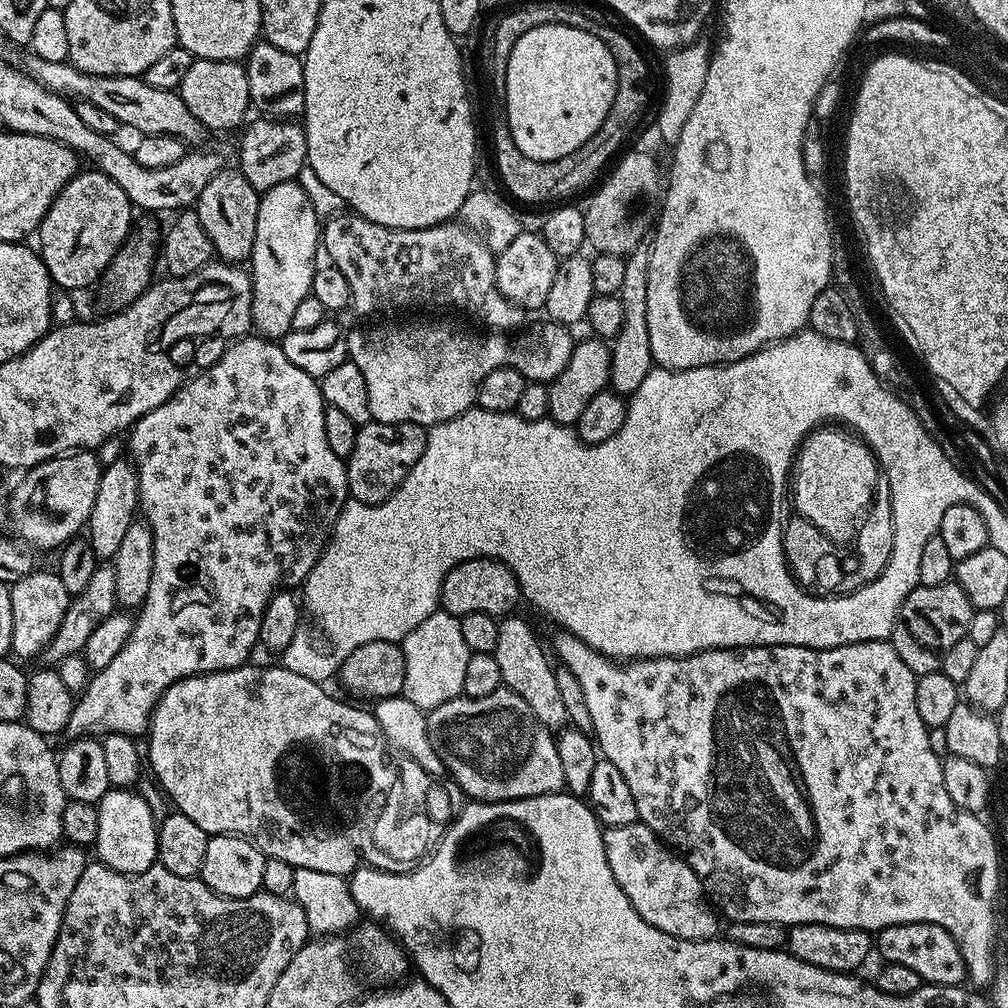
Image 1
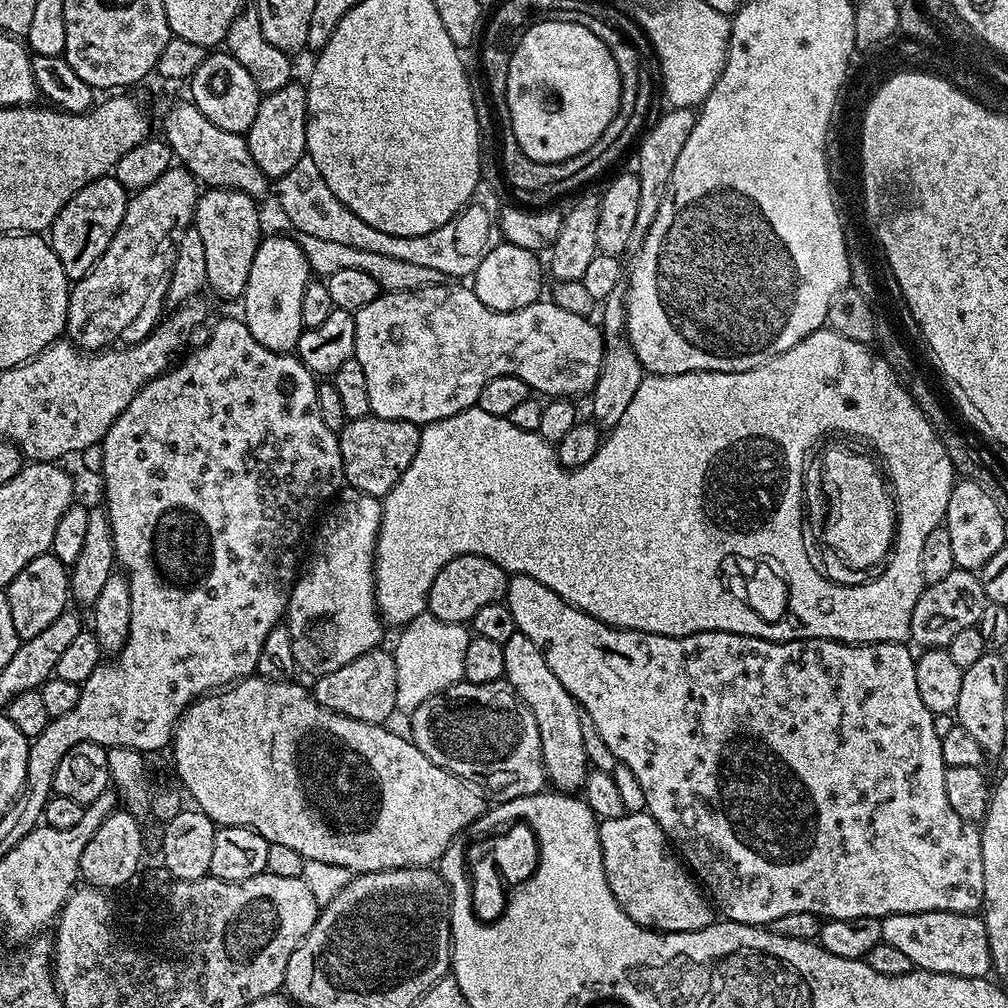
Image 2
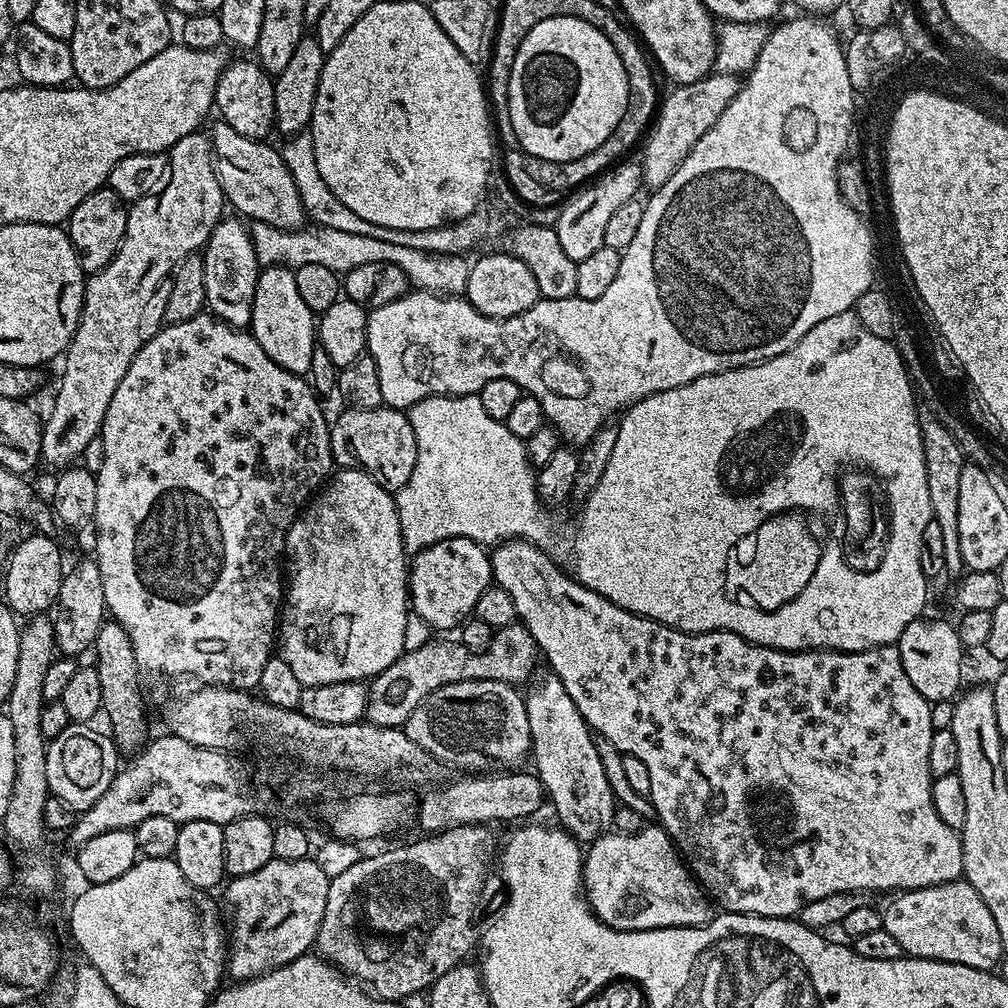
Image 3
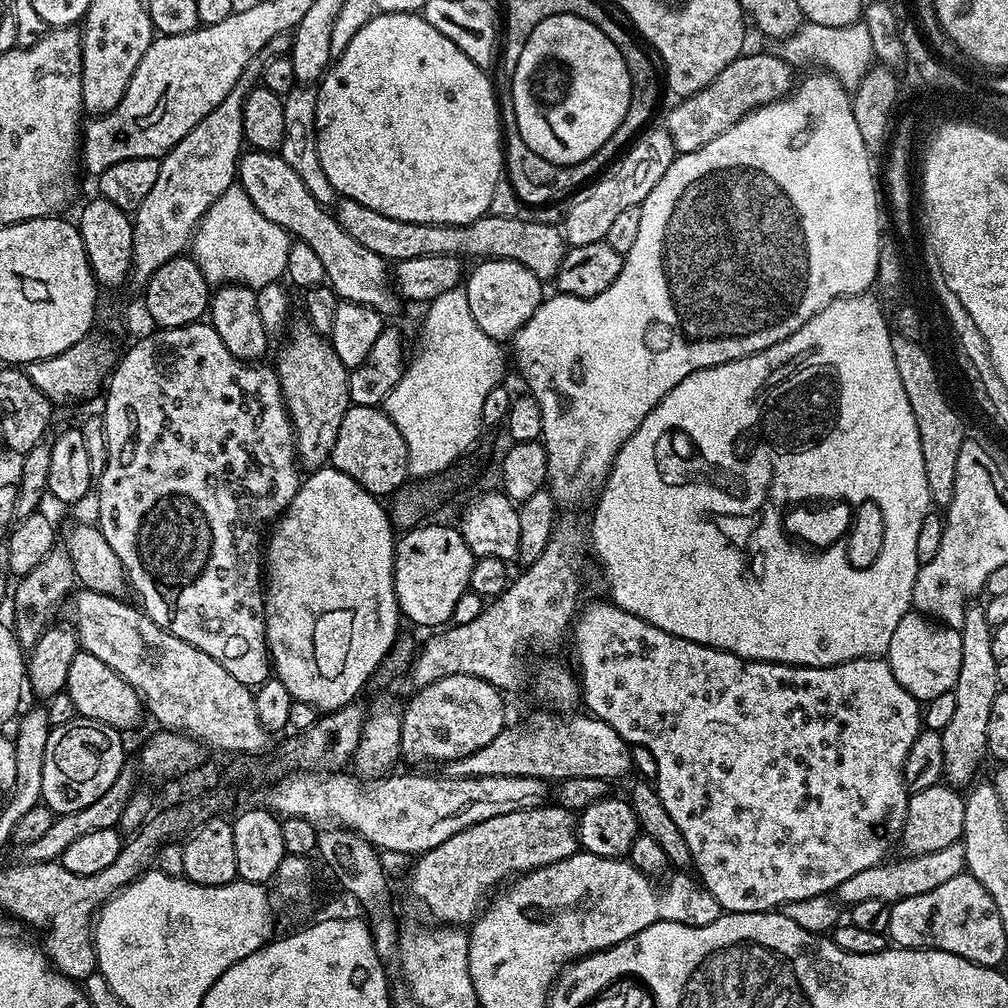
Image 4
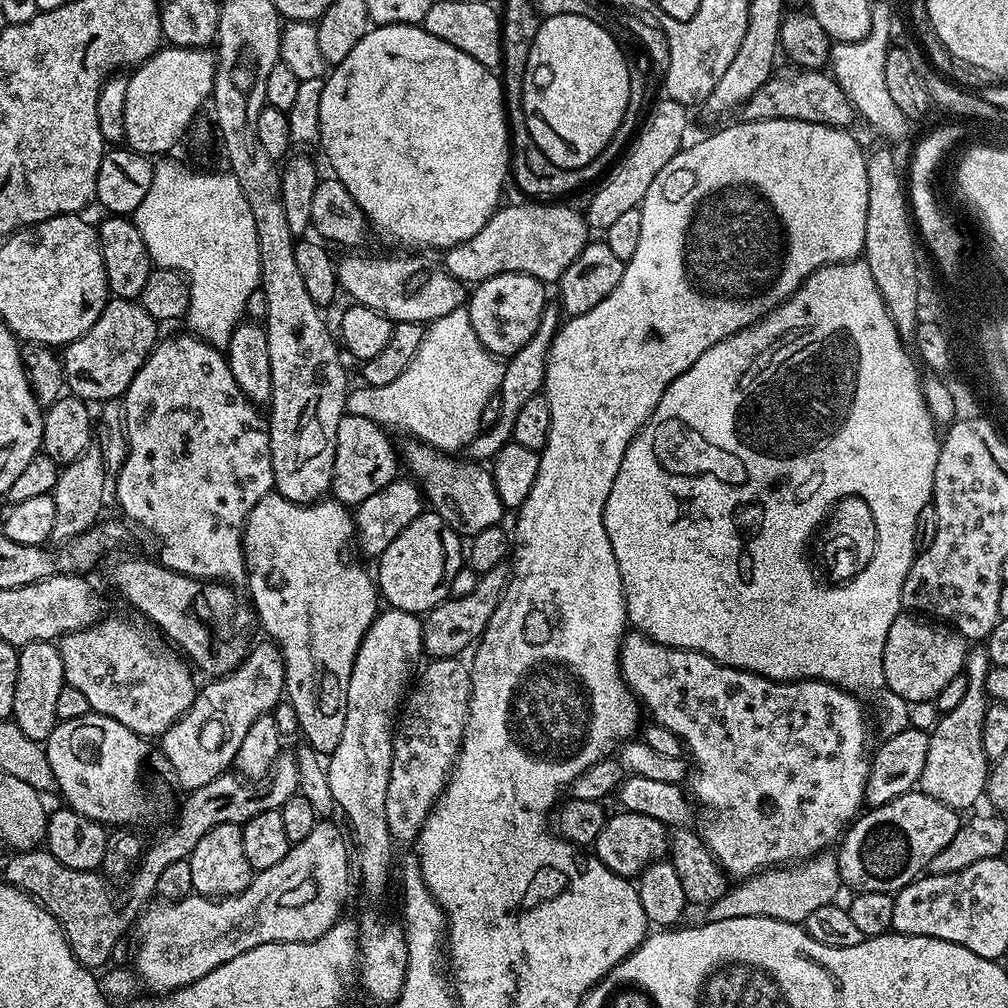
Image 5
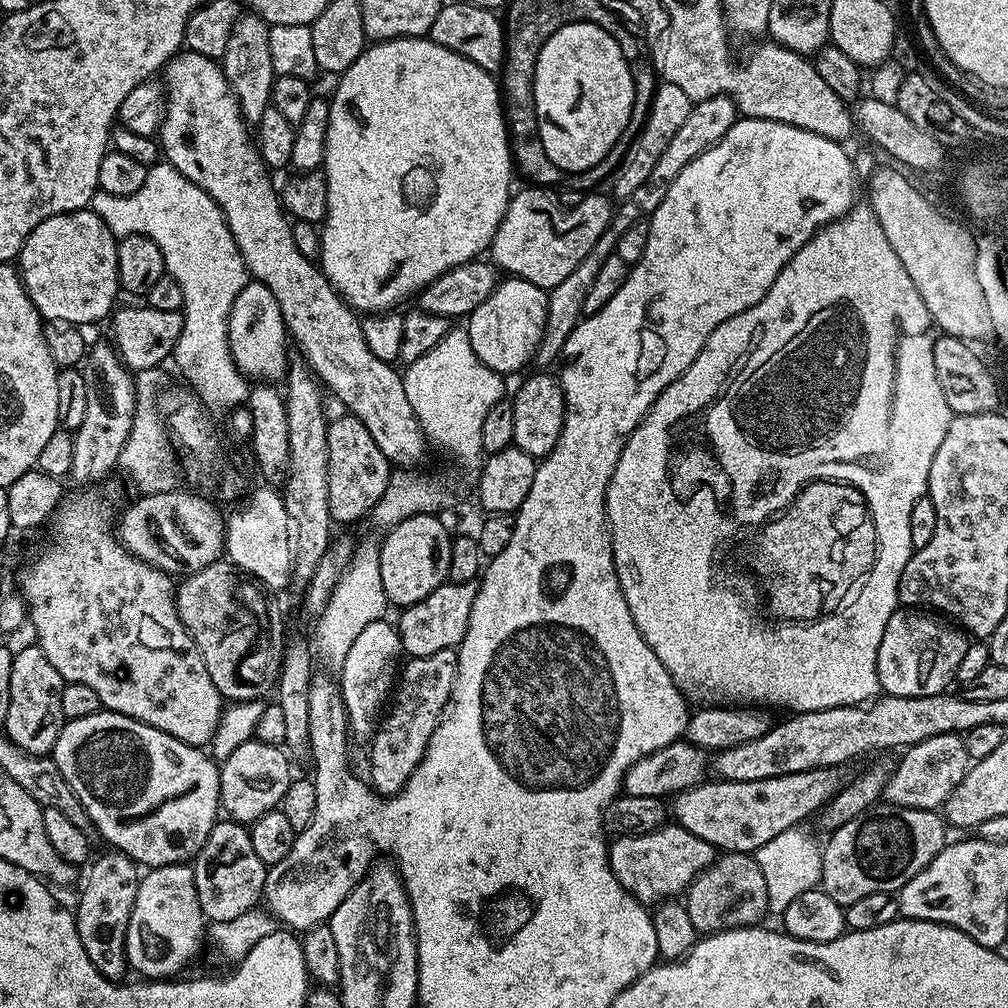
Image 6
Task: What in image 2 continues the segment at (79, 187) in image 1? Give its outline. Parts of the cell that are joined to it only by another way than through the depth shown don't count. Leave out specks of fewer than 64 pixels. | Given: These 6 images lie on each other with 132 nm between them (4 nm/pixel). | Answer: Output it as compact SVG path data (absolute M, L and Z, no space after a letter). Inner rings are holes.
M109 174L82 186L82 190L78 190L78 194L74 194L74 198L70 198L66 206L62 206L50 229L50 243L54 254L58 254L58 262L62 262L62 270L66 270L69 281L82 279L95 266L98 258L102 258L114 234L118 234L118 226L122 226L129 199L128 189L116 180L115 175Z

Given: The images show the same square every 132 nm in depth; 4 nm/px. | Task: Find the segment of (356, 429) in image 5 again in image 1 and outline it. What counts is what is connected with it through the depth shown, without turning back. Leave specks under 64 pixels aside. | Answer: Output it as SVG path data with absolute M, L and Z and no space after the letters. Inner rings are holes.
M373 422L357 427L354 448L346 459L348 490L351 499L363 504L380 504L400 489L414 462L426 450L428 434L425 425L417 422Z

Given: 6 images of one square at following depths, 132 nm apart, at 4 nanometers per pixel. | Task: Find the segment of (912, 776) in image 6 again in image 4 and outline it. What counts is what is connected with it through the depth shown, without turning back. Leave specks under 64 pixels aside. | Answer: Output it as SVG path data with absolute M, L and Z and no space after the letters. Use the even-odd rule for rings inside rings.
M969 602L966 606L966 618L959 628L962 638L962 666L958 670L958 682L954 689L958 706L950 718L950 726L946 726L940 733L944 776L952 786L971 785L977 779L976 771L979 770L980 763L986 760L986 726L990 723L990 706L1001 689L996 677L998 666L992 646L993 627L990 622L986 622L984 604Z

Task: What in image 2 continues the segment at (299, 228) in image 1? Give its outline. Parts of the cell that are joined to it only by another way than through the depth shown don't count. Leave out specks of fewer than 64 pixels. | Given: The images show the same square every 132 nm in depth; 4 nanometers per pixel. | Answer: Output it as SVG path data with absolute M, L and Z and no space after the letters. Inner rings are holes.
M282 236L261 239L255 251L250 276L242 297L243 319L247 328L262 346L275 352L295 351L303 332L302 293L308 284L311 268L299 243Z

